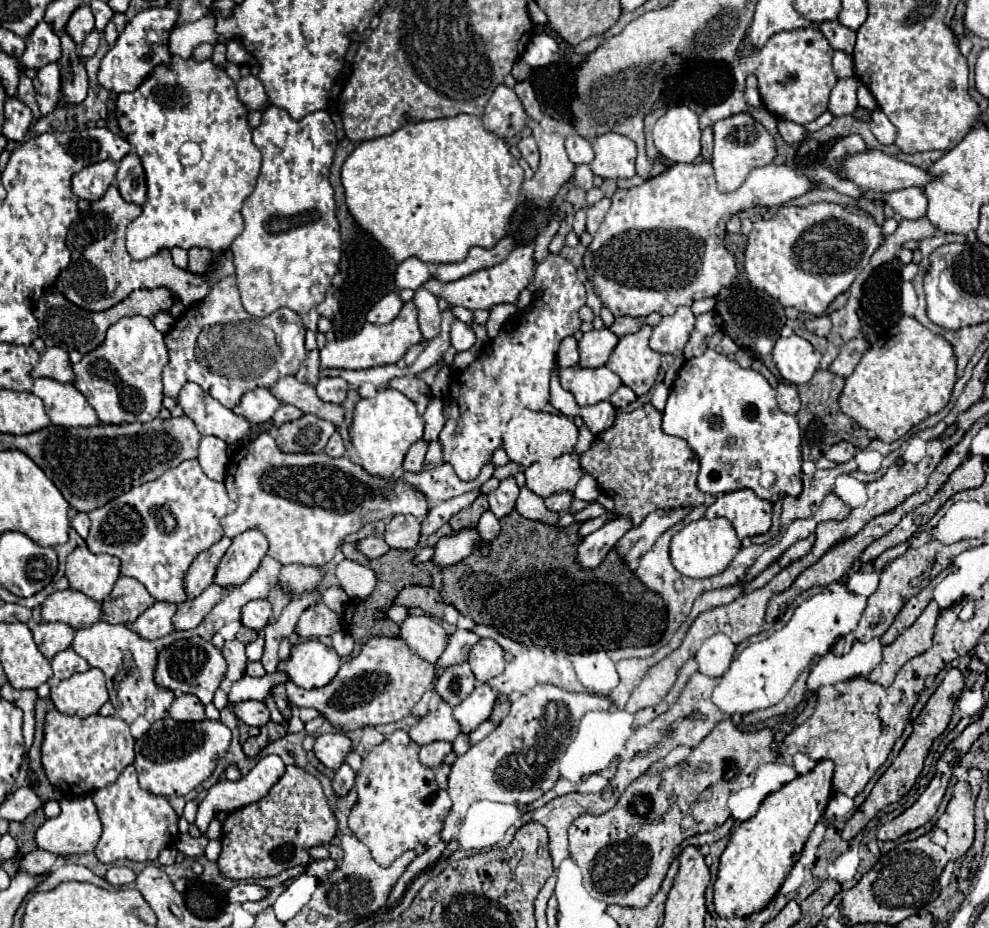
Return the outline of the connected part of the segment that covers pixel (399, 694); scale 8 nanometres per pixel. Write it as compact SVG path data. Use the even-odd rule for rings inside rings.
M376 636L366 642L356 658L340 666L336 678L328 686L304 690L292 682L286 682L286 694L290 704L298 708L316 708L336 728L354 730L402 720L432 686L432 680L432 664L418 658L402 638Z

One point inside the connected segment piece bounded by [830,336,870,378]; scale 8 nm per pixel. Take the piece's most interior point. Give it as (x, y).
(852, 351)

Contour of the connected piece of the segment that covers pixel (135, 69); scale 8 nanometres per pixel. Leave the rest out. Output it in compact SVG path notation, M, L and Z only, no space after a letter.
M162 6L162 8L146 8L138 12L124 28L124 32L118 36L114 48L108 50L108 54L102 58L98 80L104 88L110 88L118 94L122 92L134 92L152 72L156 66L164 64L168 66L172 60L172 54L168 50L168 36L176 28L176 10Z

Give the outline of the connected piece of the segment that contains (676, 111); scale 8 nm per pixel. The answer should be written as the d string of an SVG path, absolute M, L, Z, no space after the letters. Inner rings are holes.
M680 104L670 108L654 124L654 144L672 162L694 162L700 156L700 124L694 108Z

